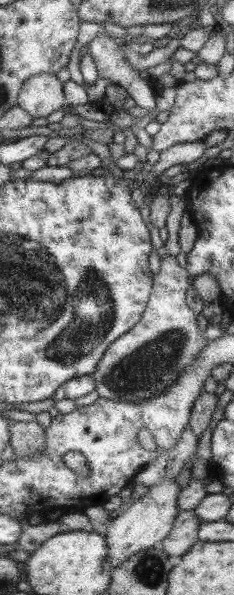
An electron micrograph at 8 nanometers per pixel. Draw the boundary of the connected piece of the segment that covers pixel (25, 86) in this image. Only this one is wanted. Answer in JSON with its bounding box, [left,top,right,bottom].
[16,73,63,118]

